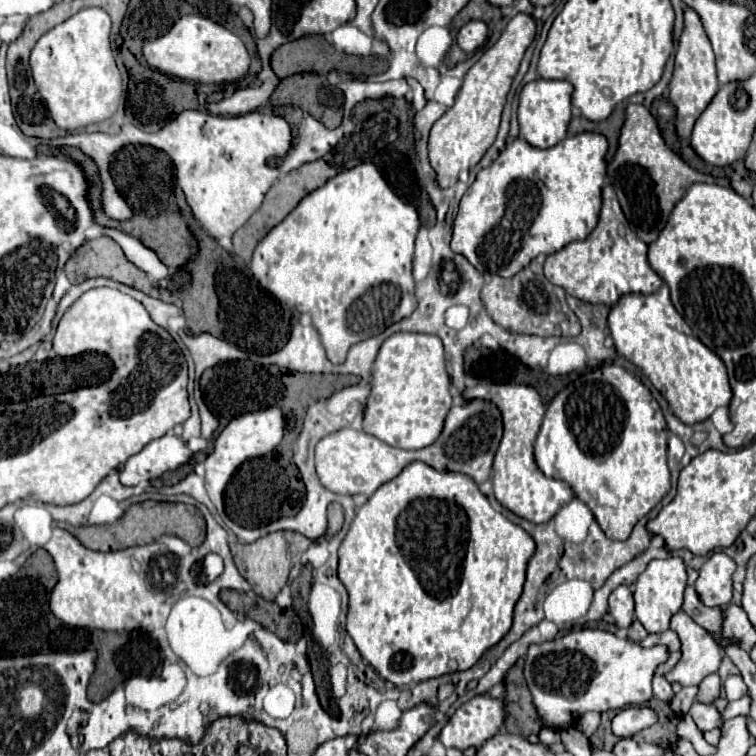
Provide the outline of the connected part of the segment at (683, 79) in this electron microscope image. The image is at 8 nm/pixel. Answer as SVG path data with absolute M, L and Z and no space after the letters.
M693 8L685 10L685 30L679 38L679 48L675 54L675 72L669 82L669 88L671 88L669 100L677 108L677 118L675 118L677 134L683 140L687 140L691 136L695 120L701 116L701 112L707 108L707 104L713 100L713 96L719 88L717 70L715 70L715 54L713 54L713 48L711 48L711 42L709 42L705 30L703 30L701 18Z

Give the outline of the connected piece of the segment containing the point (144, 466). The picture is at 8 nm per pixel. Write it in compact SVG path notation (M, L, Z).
M173 432L149 442L139 454L131 456L123 470L121 470L121 482L125 486L135 486L143 478L153 480L161 478L165 472L173 472L187 464L193 458L193 452L189 450L187 442Z

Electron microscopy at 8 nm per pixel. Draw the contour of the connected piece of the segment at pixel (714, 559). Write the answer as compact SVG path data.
M715 552L699 570L695 590L705 606L727 606L733 596L733 572L737 564L723 552Z

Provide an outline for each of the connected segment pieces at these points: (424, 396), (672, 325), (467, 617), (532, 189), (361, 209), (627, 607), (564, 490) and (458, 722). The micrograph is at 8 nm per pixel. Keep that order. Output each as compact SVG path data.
M397 332L383 342L377 354L363 430L389 446L403 450L425 448L443 430L443 420L451 410L449 388L451 378L447 374L441 338L419 332Z
M667 284L647 296L625 294L609 314L609 330L617 352L643 370L651 384L667 398L681 422L703 422L717 406L731 402L733 392L723 360L693 334L673 308Z
M411 462L397 478L385 482L375 494L357 510L357 516L351 522L351 528L339 548L339 578L349 592L349 614L347 614L347 632L359 648L361 656L389 682L395 686L409 686L429 678L437 678L449 672L469 670L485 650L495 646L509 630L513 620L513 608L523 592L527 562L535 554L535 540L517 524L507 520L497 512L477 484L461 472L439 472L425 462Z
M595 132L569 136L547 150L515 138L463 194L451 250L465 256L479 272L511 278L539 254L555 254L571 242L585 240L601 212L607 148L607 138Z
M363 162L363 164L357 164L349 170L343 170L339 172L335 178L331 178L325 186L313 190L311 194L307 194L299 204L297 208L283 220L279 222L255 248L253 252L253 260L251 260L251 272L253 276L257 278L257 282L269 290L279 302L287 304L291 311L301 313L303 315L303 321L309 321L309 326L317 328L319 330L319 336L321 336L321 342L327 350L327 358L333 362L333 364L343 364L345 362L345 356L347 356L347 350L361 342L361 340L367 340L371 336L377 336L381 334L385 328L387 328L387 318L389 318L389 326L407 318L415 308L417 308L417 300L415 300L415 294L413 294L413 276L411 276L411 260L413 260L413 244L415 244L415 236L417 236L417 230L419 230L419 216L417 216L417 210L411 206L411 204L405 204L401 198L395 196L395 192L387 186L387 182L383 180L383 176L379 174L379 170L375 168L373 162Z
M617 586L609 596L609 614L617 628L629 628L633 622L633 594L629 586Z
M481 384L475 388L467 388L463 398L493 400L503 414L505 434L493 462L493 494L497 502L533 524L549 522L559 512L559 508L573 498L573 490L563 480L547 478L533 460L533 444L545 414L539 392L533 386L525 384Z
M485 694L475 696L471 700L467 700L465 704L461 704L455 714L449 718L449 722L443 726L443 730L439 732L439 742L443 742L445 748L459 748L465 750L469 746L479 748L485 740L489 740L491 736L497 734L497 728L503 724L503 700L497 698L489 698Z

